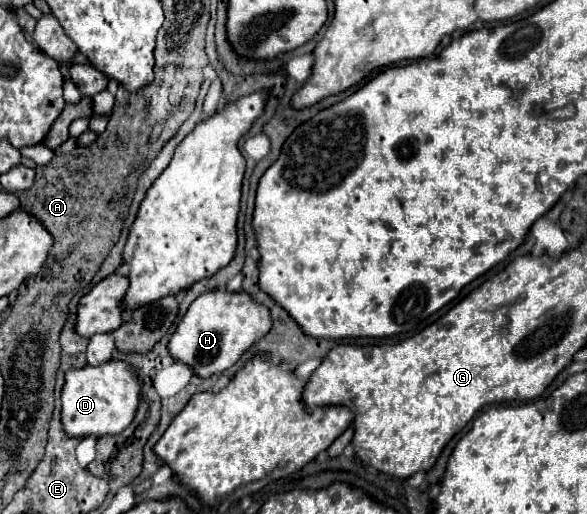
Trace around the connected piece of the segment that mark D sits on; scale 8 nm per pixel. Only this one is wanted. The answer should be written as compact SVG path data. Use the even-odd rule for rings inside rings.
M107 361L97 367L83 367L65 373L65 385L61 391L61 425L67 437L103 437L123 431L137 411L137 395L141 383L131 375L131 367L125 361Z

